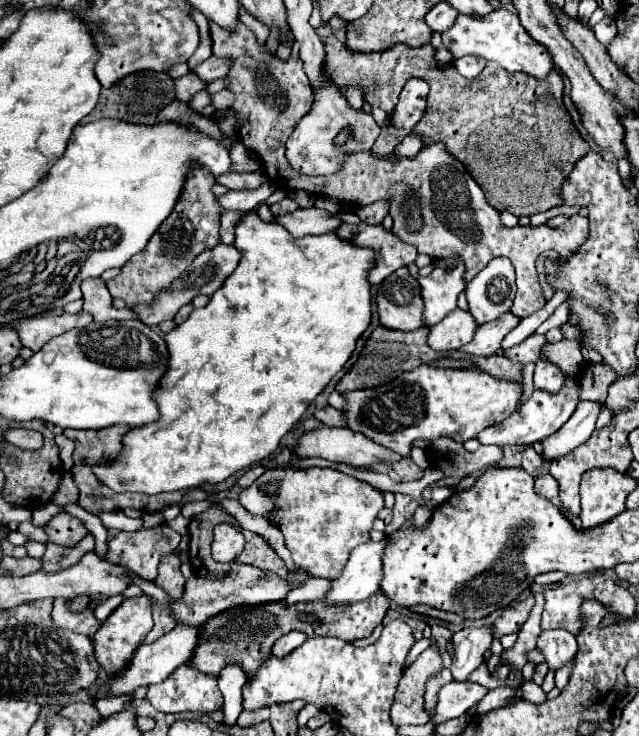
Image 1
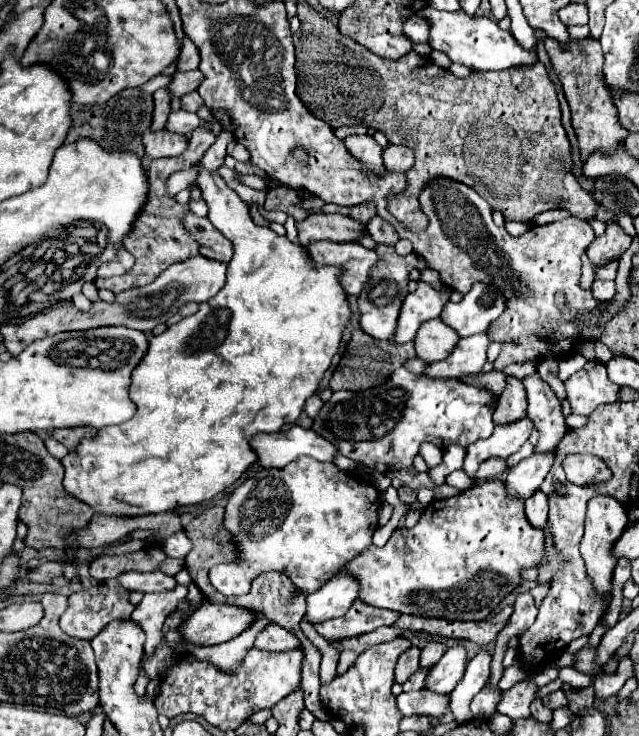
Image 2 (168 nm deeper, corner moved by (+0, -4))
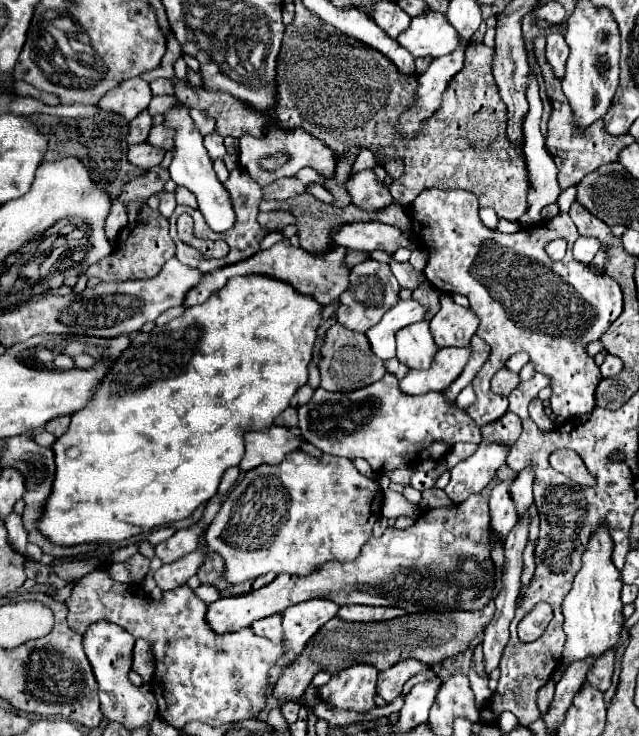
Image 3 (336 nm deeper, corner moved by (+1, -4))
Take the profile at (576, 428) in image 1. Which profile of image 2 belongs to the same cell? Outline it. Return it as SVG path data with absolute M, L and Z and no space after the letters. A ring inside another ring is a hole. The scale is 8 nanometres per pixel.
M534 453L528 459L520 461L516 467L510 469L508 477L504 479L506 495L516 499L528 499L542 485L542 479L550 471L552 463L554 463L554 453L552 455Z

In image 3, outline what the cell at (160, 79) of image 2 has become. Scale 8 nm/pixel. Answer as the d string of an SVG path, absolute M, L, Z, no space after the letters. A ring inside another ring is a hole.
M135 77L123 81L119 87L105 93L105 97L99 101L99 107L117 111L119 115L125 115L125 119L131 121L139 111L147 109L151 97L153 93L149 85L141 77Z

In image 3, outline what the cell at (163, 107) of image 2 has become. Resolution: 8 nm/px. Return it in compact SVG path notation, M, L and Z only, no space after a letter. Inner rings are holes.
M147 109L141 111L141 113L131 121L131 125L129 125L131 131L129 131L129 135L127 135L129 145L135 145L135 143L143 143L143 141L147 141L149 131L151 131L151 121L153 121L153 117L149 115Z

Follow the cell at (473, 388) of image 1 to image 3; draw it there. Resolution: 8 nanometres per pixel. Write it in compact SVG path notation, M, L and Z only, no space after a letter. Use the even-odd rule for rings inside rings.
M387 373L369 387L349 393L331 393L319 387L313 399L299 407L299 429L303 439L323 453L347 459L363 457L373 471L393 471L413 465L413 457L435 441L447 445L461 441L481 443L481 427L465 409L457 407L455 401L433 391L425 395L407 395L399 389L399 379L393 373Z

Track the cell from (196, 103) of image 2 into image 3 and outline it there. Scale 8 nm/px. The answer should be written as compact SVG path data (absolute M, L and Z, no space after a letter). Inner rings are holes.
M153 97L149 103L149 111L151 111L151 115L165 113L171 107L177 107L177 101L179 101L177 97Z

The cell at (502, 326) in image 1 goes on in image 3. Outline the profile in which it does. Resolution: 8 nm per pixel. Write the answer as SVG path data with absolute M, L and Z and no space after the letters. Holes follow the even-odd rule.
M445 347L437 353L433 365L427 371L411 369L401 379L401 389L405 389L409 395L443 391L461 375L469 357L471 347Z

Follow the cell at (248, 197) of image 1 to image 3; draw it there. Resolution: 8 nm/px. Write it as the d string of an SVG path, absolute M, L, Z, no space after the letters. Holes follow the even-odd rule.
M177 187L177 203L179 205L187 205L187 207L191 207L191 209L197 209L197 201L195 201L195 195L191 195L191 191L189 189L185 189L185 187Z

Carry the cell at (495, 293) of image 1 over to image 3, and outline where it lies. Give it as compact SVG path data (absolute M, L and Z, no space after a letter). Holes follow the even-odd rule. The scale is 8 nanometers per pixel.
M449 293L439 295L439 311L431 319L431 333L439 347L467 347L479 327L471 307L457 305Z

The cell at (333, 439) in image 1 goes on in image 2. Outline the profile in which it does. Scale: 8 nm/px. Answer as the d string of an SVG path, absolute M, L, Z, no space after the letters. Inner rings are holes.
M292 425L288 431L260 433L250 439L250 445L264 469L282 469L298 455L308 455L316 461L332 461L332 457L338 455L332 443L298 425Z

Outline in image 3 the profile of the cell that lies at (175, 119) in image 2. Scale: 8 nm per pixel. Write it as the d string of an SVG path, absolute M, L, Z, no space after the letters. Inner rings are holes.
M157 125L151 129L151 135L149 135L149 143L155 145L155 147L163 147L163 149L173 149L173 129L171 127L165 127L165 125Z

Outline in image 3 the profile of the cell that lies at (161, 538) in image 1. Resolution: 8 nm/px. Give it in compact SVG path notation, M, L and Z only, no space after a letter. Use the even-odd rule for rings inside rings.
M135 553L131 559L127 559L123 563L109 565L107 573L119 583L137 585L149 573L149 559L143 557L141 553Z

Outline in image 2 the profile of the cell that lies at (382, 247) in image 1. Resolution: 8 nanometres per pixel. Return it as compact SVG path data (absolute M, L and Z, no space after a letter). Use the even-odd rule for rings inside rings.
M320 241L310 243L304 247L316 267L340 267L340 283L346 295L358 297L366 279L368 271L376 263L376 251L364 249L360 243L332 243Z

